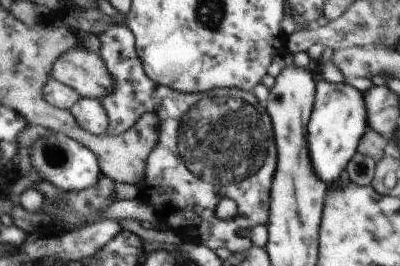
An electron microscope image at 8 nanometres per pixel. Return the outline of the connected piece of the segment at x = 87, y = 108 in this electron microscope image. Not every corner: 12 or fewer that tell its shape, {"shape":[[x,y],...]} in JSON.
{"shape":[[80,97],[70,111],[90,134],[104,135],[109,118],[97,98]]}

